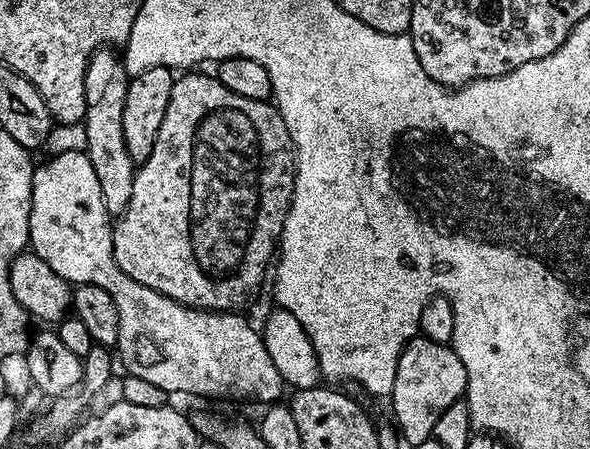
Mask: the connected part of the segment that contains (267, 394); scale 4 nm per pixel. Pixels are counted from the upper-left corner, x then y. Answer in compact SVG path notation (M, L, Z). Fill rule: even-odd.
M71 149L36 168L29 215L30 252L45 259L45 263L49 263L49 267L72 286L96 285L113 295L119 316L117 357L127 373L141 375L141 379L161 387L168 395L196 393L199 397L256 397L266 403L275 403L282 398L279 396L283 393L283 381L288 381L292 390L313 389L320 384L319 356L297 315L278 307L272 308L262 341L258 331L245 318L239 317L243 315L238 312L190 309L188 305L177 303L129 279L129 275L117 267L112 232L113 218L107 212L105 199L101 199L101 183L97 183L97 171L93 171L93 163L89 163L86 152Z

